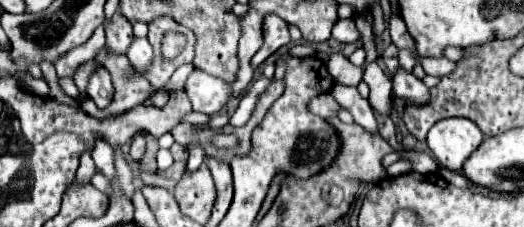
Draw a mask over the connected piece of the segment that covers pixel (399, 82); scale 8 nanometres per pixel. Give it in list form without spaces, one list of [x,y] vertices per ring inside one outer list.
[[[401,68],[393,76],[393,92],[403,102],[411,102],[413,106],[419,106],[419,108],[431,102],[429,88],[419,78],[415,78],[413,74],[409,74]]]

